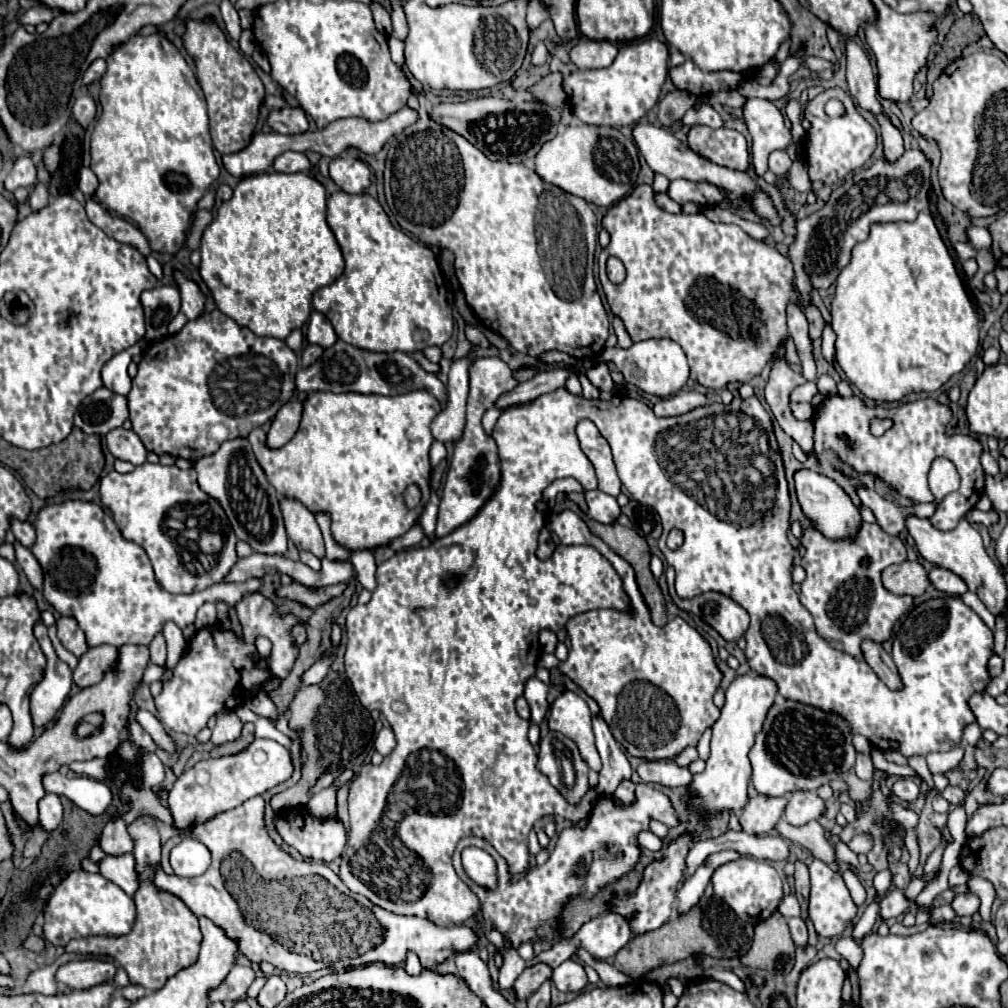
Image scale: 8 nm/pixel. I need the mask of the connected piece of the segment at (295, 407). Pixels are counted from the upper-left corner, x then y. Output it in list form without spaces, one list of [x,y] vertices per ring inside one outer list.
[[[291,400],[291,402],[283,404],[281,410],[277,412],[277,416],[273,418],[271,426],[269,426],[265,446],[271,450],[283,448],[293,438],[293,434],[297,432],[301,412],[303,412],[303,404],[299,400]]]

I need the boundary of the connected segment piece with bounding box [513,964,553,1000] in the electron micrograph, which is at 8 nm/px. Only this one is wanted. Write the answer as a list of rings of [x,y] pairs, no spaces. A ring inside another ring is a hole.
[[[535,964],[531,968],[525,968],[525,972],[513,984],[515,998],[517,1000],[527,1000],[551,976],[551,972],[553,970],[545,964]]]

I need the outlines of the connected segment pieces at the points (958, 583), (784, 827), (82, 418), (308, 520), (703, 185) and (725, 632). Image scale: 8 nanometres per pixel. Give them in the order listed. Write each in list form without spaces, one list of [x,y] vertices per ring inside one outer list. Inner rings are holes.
[[[933,566],[933,568],[929,570],[929,582],[931,582],[931,586],[933,586],[935,590],[941,590],[941,592],[945,592],[945,594],[949,594],[949,596],[961,596],[961,594],[967,592],[965,582],[963,582],[959,576],[955,576],[953,572],[945,570],[945,568]]]
[[[783,818],[777,822],[775,830],[789,842],[795,842],[803,848],[807,848],[815,858],[827,862],[833,870],[837,870],[837,862],[835,862],[835,852],[831,842],[825,838],[823,828],[819,826],[817,820],[803,824],[803,826],[791,826],[789,822],[785,822]]]
[[[103,386],[81,402],[75,414],[75,426],[79,426],[85,434],[103,436],[109,430],[123,426],[127,418],[129,418],[127,396],[115,394],[113,390]]]
[[[281,496],[281,512],[285,520],[285,530],[287,536],[295,542],[297,550],[309,550],[317,558],[325,556],[325,546],[323,546],[323,536],[321,530],[315,522],[313,512],[309,512],[299,500]]]
[[[673,180],[667,192],[677,204],[693,202],[697,206],[713,206],[713,204],[729,204],[727,194],[709,182],[693,182],[693,180]]]
[[[668,567],[665,571],[668,589],[673,602],[677,608],[693,614],[693,616],[703,616],[707,614],[709,624],[713,624],[713,628],[727,640],[739,640],[747,626],[749,626],[749,616],[747,612],[733,602],[731,598],[717,594],[717,592],[707,592],[701,596],[695,596],[693,600],[680,599],[675,592],[675,571]]]

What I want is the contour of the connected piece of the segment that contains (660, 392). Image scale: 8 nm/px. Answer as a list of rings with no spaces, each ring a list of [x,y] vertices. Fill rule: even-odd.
[[[661,338],[661,340],[643,340],[633,344],[631,348],[623,350],[619,346],[603,350],[601,360],[609,362],[613,360],[617,364],[617,368],[623,372],[625,382],[627,384],[635,384],[637,388],[641,388],[647,394],[659,396],[659,398],[667,398],[675,392],[679,392],[687,380],[689,380],[689,366],[687,366],[687,358],[681,350],[679,344],[675,344],[669,338]]]

